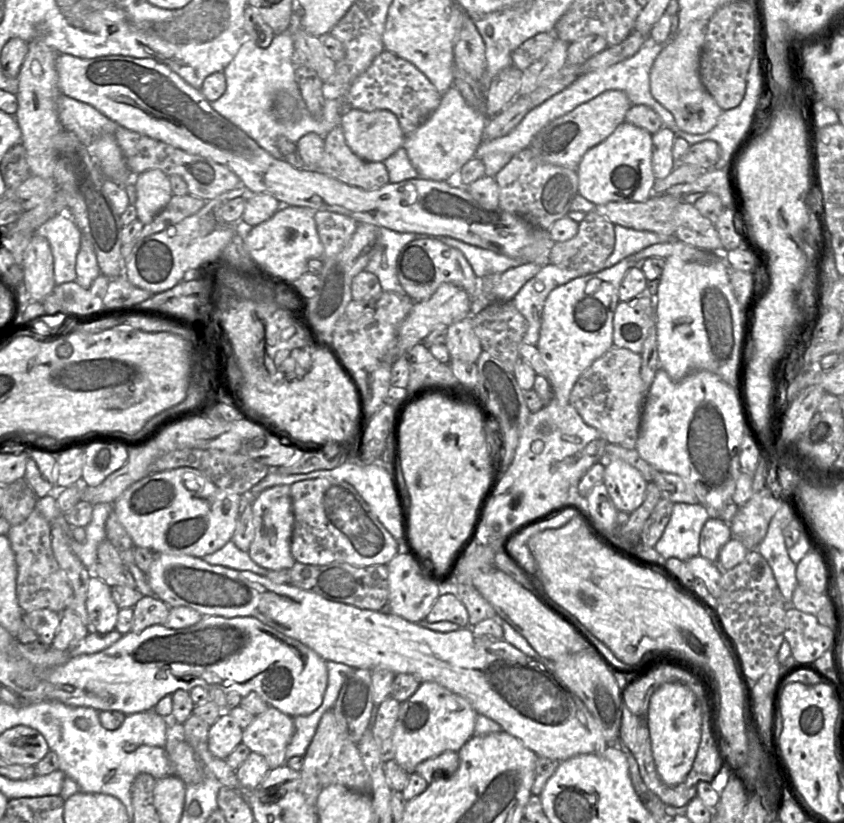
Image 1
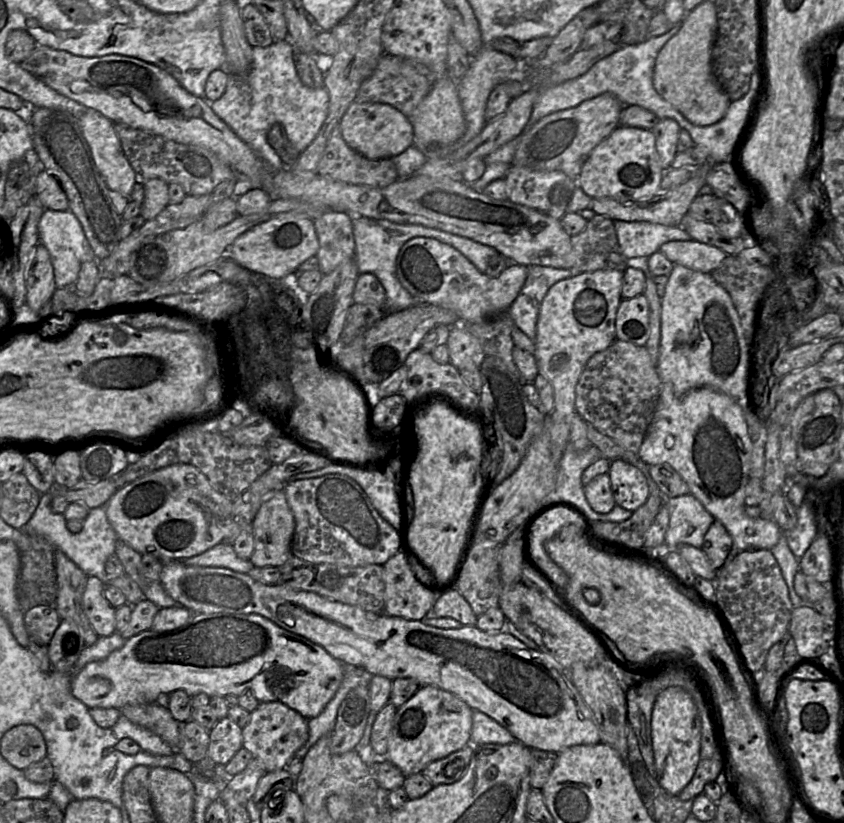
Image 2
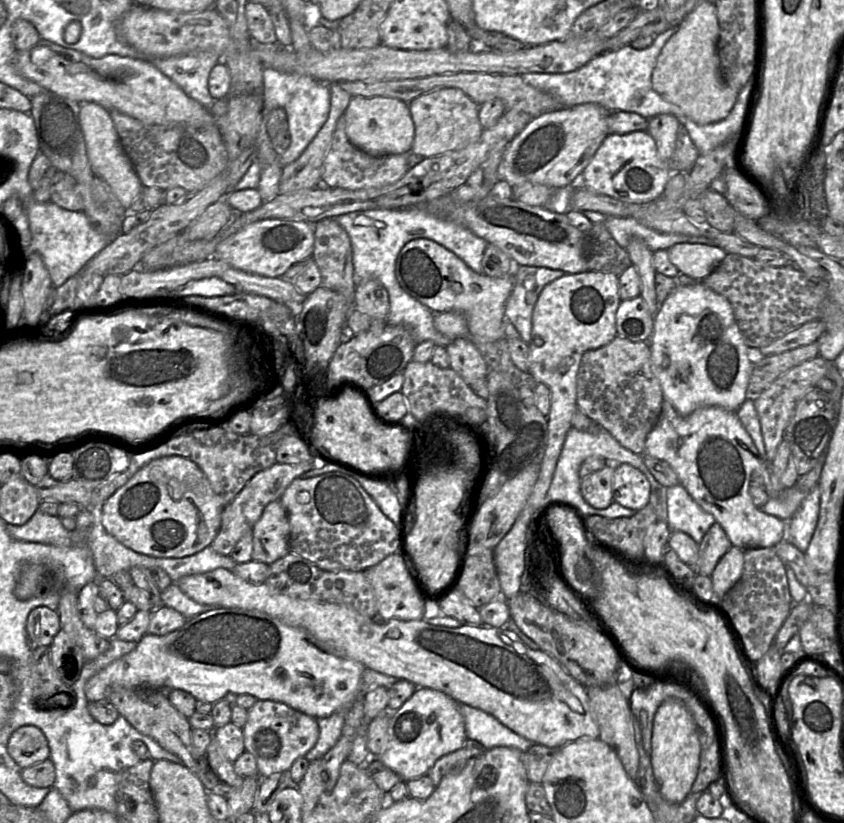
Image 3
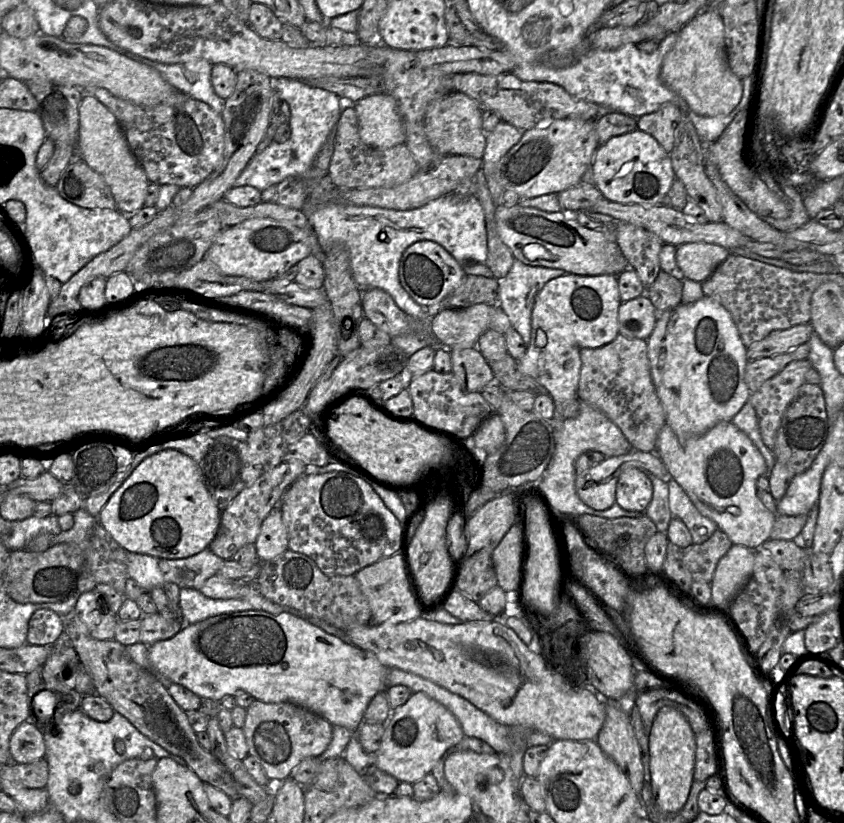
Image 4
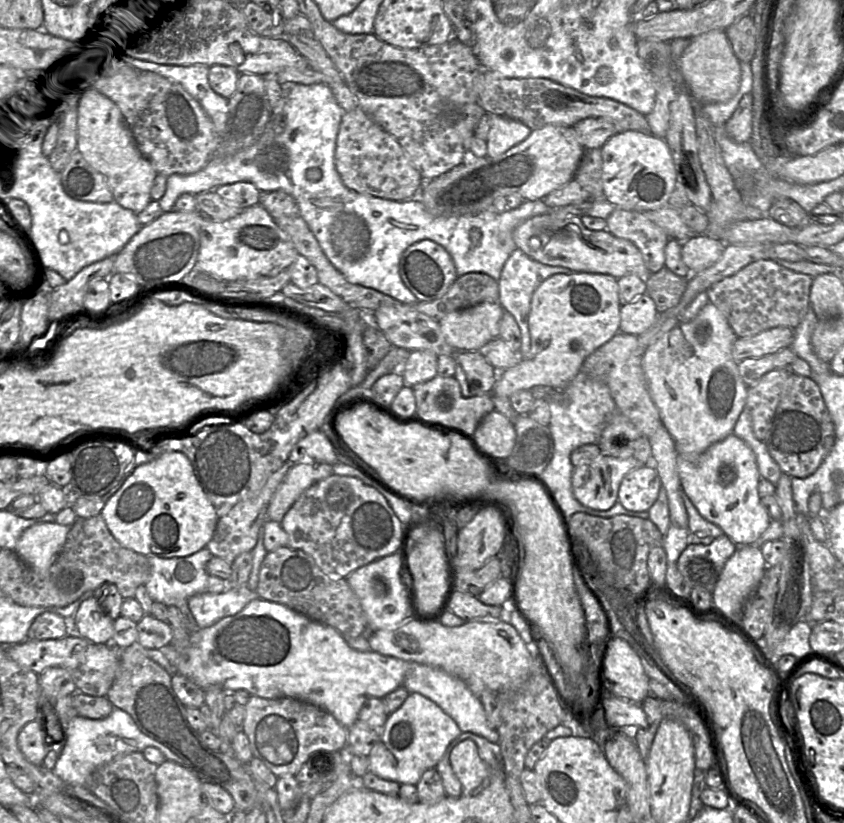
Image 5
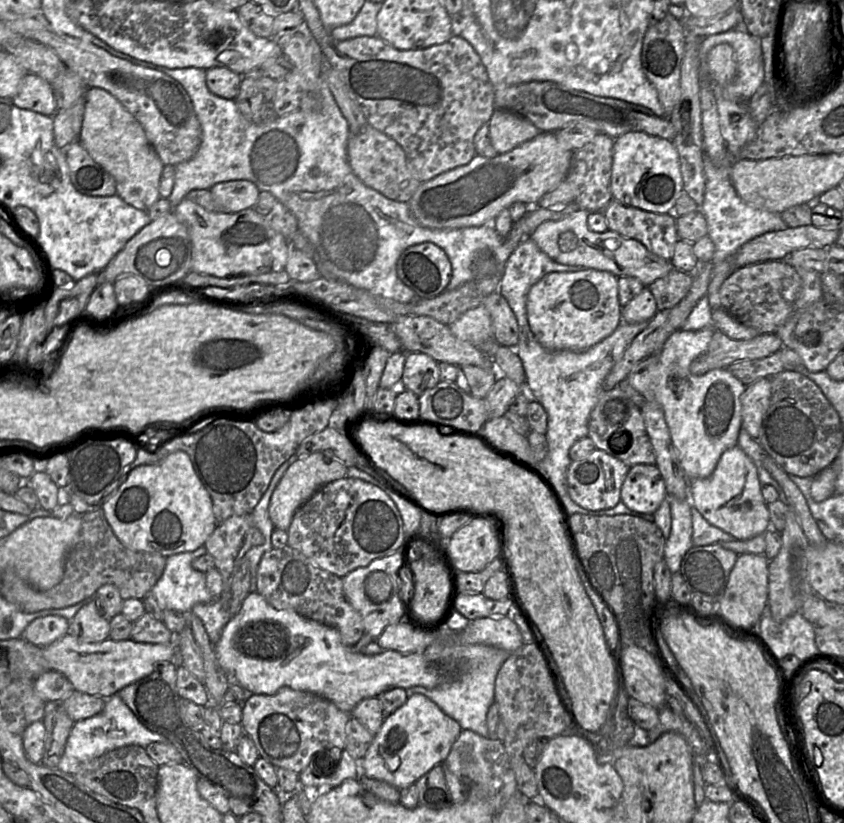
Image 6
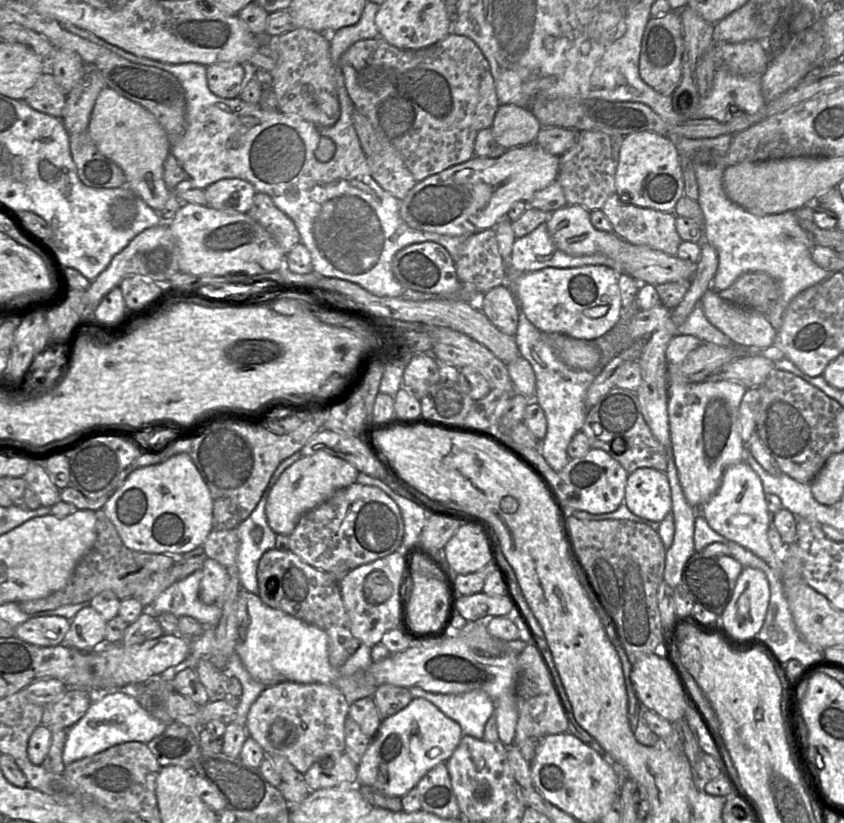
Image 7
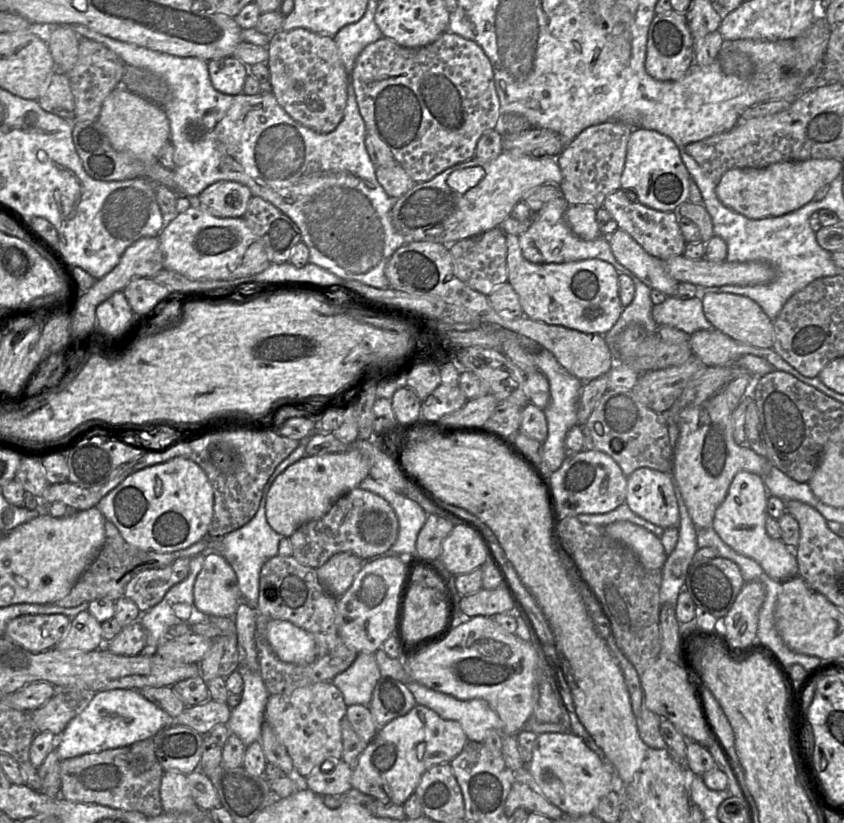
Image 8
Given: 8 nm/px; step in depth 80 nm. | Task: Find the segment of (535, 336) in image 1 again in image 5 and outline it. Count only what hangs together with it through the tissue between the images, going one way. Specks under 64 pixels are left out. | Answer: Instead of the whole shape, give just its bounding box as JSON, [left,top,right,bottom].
[498,250,575,358]

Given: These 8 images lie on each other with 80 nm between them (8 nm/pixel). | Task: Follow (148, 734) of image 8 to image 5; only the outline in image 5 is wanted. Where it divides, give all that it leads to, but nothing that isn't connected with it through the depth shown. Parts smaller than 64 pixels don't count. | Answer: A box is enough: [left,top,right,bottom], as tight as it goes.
[52,707,184,785]

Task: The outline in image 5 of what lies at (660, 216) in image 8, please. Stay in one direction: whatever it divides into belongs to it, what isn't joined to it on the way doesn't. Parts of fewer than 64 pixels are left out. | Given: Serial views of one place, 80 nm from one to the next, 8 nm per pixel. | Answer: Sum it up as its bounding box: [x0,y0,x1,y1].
[606,207,666,274]

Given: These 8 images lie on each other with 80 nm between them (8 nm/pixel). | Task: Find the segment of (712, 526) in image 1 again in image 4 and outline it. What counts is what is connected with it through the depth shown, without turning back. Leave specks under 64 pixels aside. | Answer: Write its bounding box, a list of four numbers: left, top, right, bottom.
[682,529,732,583]

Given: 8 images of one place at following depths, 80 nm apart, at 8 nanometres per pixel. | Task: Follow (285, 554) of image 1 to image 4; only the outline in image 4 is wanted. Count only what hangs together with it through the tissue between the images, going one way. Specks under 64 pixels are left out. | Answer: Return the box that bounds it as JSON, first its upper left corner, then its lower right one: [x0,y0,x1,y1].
[254,506,288,562]

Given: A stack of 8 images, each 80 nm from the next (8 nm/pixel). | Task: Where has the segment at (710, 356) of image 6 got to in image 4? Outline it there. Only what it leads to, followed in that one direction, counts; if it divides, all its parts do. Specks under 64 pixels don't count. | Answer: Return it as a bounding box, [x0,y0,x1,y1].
[747,323,813,360]

